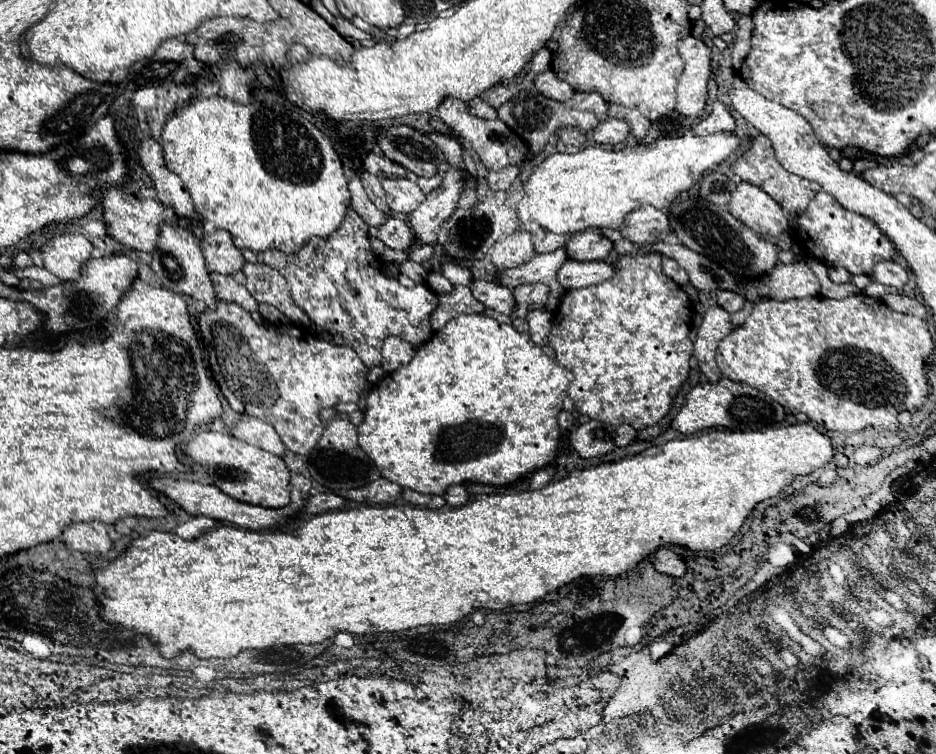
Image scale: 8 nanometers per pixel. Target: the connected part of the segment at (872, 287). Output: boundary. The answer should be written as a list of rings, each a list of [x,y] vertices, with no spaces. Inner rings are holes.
[[[870,282],[868,288],[866,288],[866,294],[872,296],[872,298],[884,298],[888,294],[896,294],[898,290],[896,288],[890,288],[890,286],[884,286],[884,284],[876,284],[876,282]]]

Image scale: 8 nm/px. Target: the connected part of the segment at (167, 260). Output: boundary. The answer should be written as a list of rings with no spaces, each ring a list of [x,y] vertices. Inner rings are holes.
[[[166,224],[160,228],[160,238],[158,238],[158,246],[154,250],[152,270],[158,274],[164,288],[192,296],[200,302],[216,296],[214,286],[210,282],[210,276],[208,276],[208,270],[206,270],[202,250],[198,246],[198,238],[180,224]]]

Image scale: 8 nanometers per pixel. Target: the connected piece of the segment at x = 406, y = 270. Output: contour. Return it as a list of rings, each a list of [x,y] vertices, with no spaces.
[[[402,262],[400,264],[400,272],[404,274],[404,276],[408,276],[408,278],[412,278],[414,282],[418,282],[418,284],[424,284],[424,266],[422,264],[418,264],[418,262]]]

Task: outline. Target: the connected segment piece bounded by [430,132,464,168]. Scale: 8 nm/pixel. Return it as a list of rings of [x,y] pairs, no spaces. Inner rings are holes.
[[[432,132],[430,134],[432,142],[440,148],[440,152],[444,154],[446,162],[452,166],[452,168],[464,168],[464,162],[462,162],[462,148],[456,140],[448,138],[448,136],[442,136],[438,132]]]

